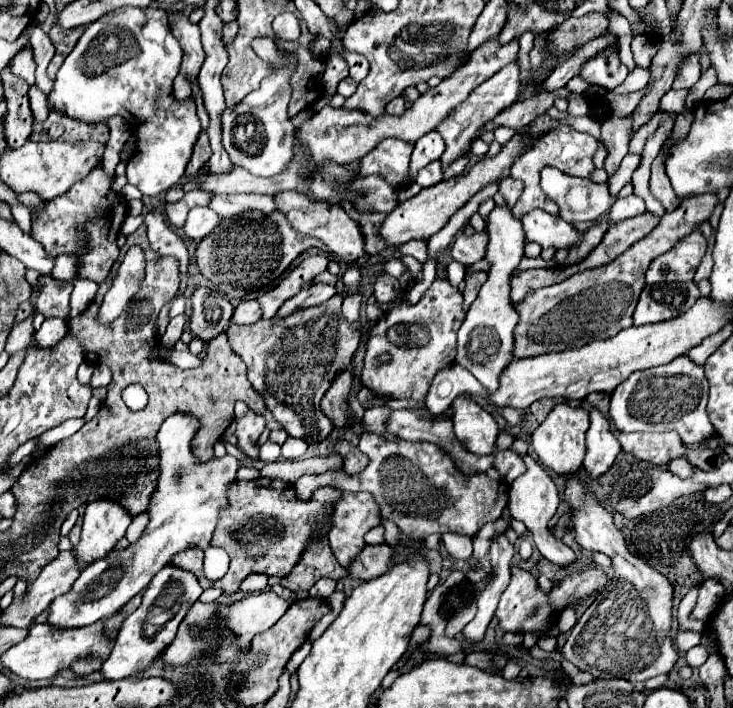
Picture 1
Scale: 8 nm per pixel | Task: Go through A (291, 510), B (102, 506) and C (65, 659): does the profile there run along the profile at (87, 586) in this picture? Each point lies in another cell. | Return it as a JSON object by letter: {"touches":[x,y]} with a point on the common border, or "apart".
{"A":{"touches":[222,511]},"B":{"touches":[97,558]},"C":{"touches":[77,626]}}

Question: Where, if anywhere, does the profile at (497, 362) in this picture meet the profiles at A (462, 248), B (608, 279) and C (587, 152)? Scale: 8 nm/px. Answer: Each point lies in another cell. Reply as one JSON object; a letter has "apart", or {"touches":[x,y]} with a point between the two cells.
{"A":{"touches":[486,245]},"B":{"touches":[514,329]},"C":{"touches":[513,216]}}

